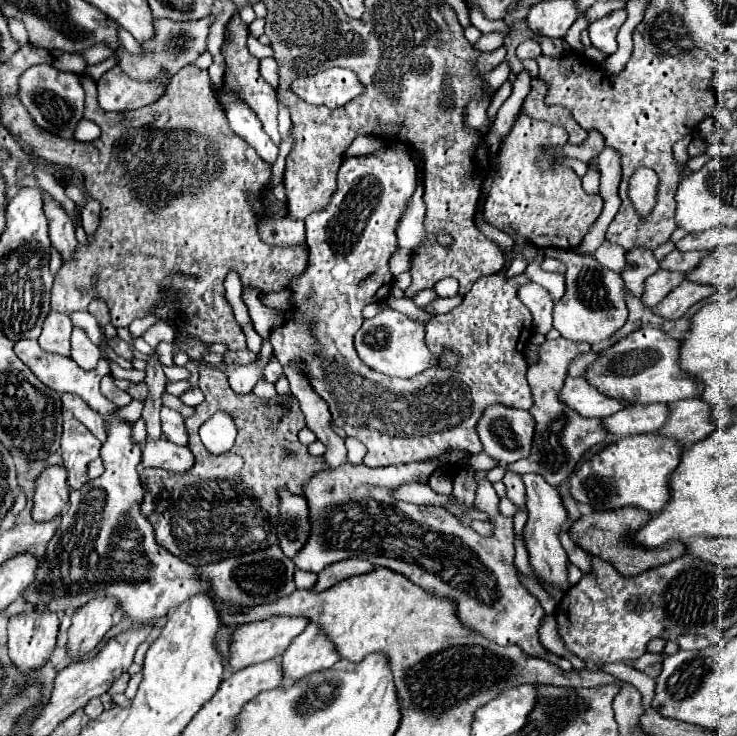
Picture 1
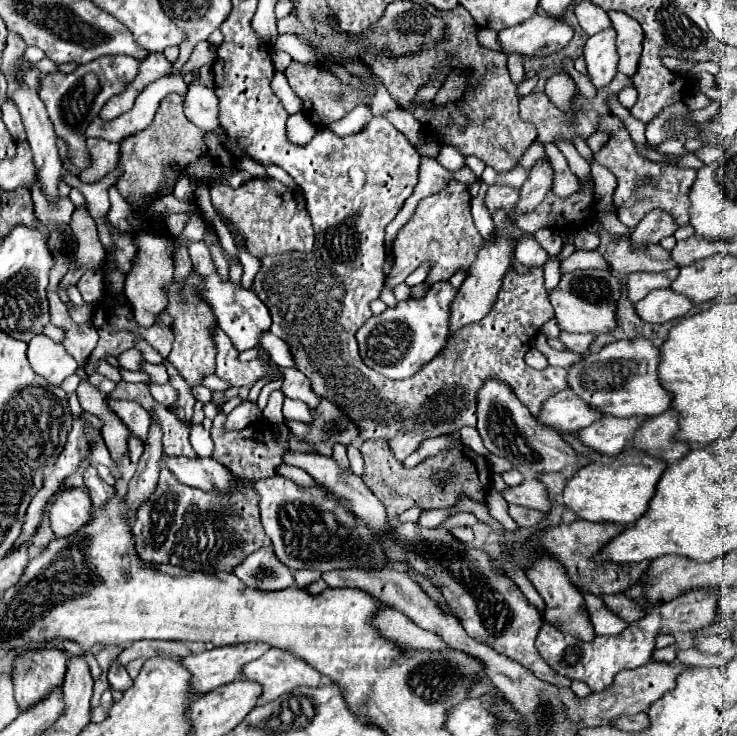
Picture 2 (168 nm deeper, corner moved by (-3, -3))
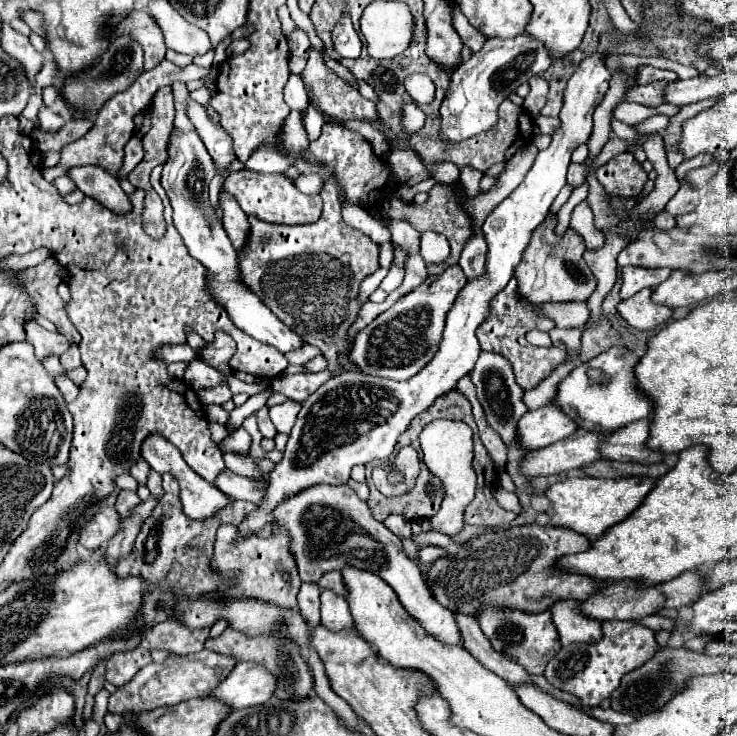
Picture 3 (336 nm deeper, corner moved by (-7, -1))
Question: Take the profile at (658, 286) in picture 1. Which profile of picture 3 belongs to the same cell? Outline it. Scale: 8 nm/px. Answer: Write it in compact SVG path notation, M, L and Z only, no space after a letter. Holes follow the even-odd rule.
M628 266L622 270L622 290L620 296L626 300L640 292L642 288L656 288L664 278L670 276L670 268L656 268L656 270L646 270L646 268L634 268Z

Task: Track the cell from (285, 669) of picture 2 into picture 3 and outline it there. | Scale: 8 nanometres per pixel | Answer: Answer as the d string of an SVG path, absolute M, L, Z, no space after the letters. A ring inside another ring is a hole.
M238 662L232 674L212 692L232 710L262 706L274 696L276 676L258 662Z

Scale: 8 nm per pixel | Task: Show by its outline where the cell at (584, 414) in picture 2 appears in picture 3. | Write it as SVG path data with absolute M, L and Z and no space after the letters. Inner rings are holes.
M550 402L538 410L526 412L518 422L518 444L520 448L538 450L550 446L568 434L574 434L578 424L562 412L556 402Z

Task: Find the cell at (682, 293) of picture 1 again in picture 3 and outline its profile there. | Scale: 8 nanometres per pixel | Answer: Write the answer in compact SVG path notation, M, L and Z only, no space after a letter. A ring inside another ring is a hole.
M644 288L638 294L634 294L628 300L622 300L618 310L620 316L624 316L624 320L632 322L634 328L638 330L652 330L658 324L670 320L672 316L672 308L664 306L664 304L656 304L652 300L652 288Z

